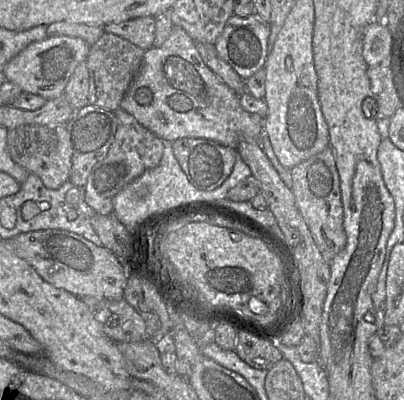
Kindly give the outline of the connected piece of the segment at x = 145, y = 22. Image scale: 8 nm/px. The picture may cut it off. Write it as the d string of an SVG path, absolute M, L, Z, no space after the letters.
M153 16L138 17L103 26L105 33L117 35L132 44L148 50L155 39L155 21Z

